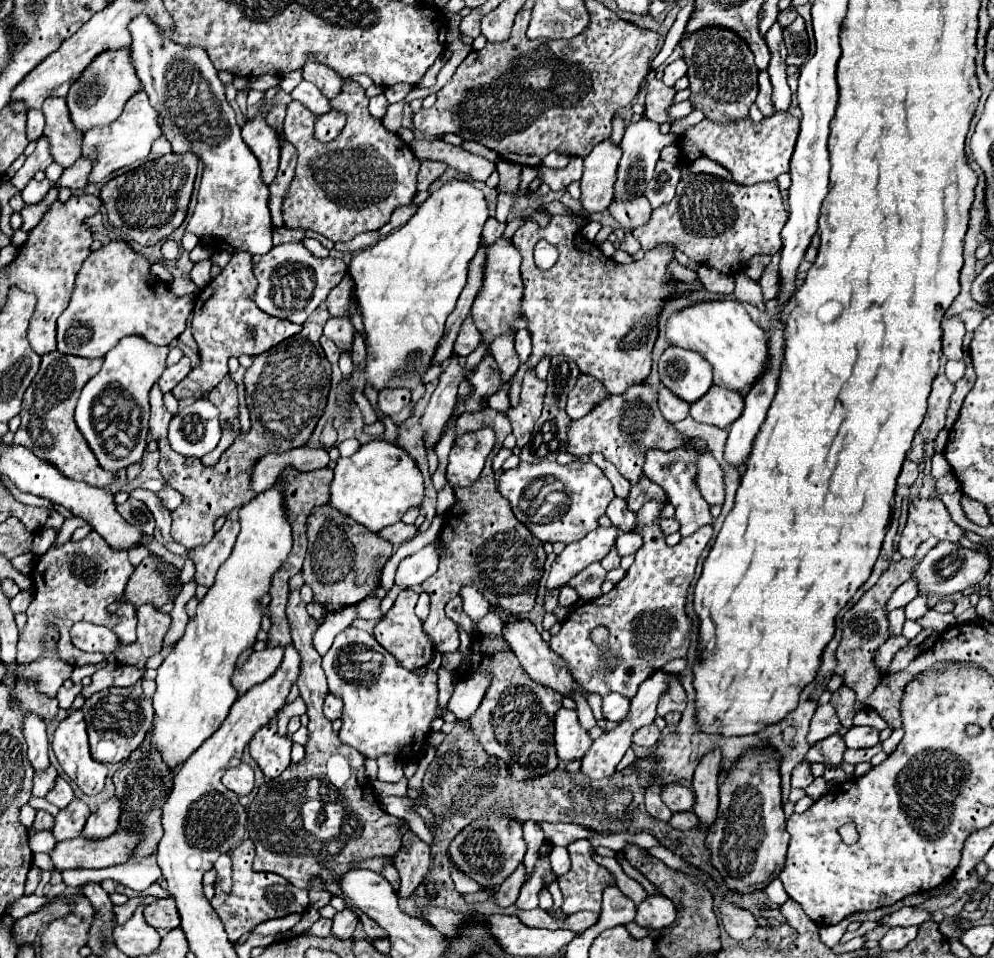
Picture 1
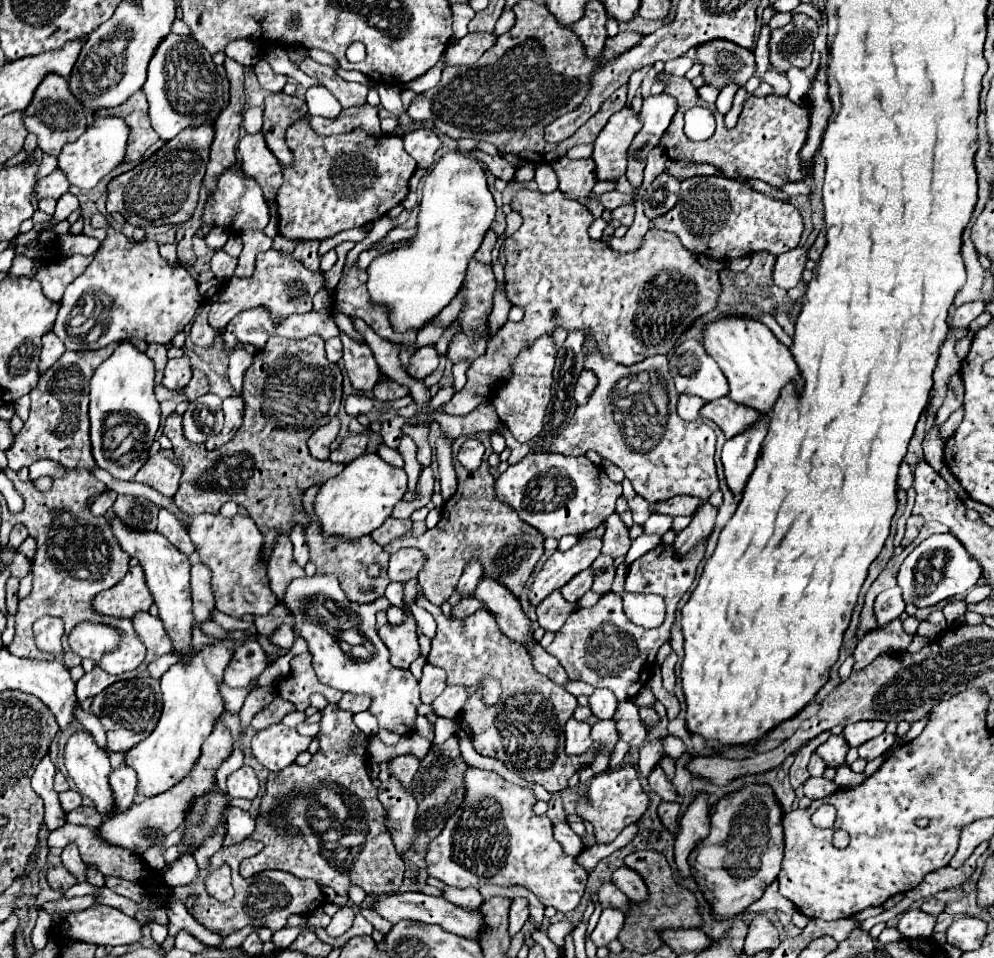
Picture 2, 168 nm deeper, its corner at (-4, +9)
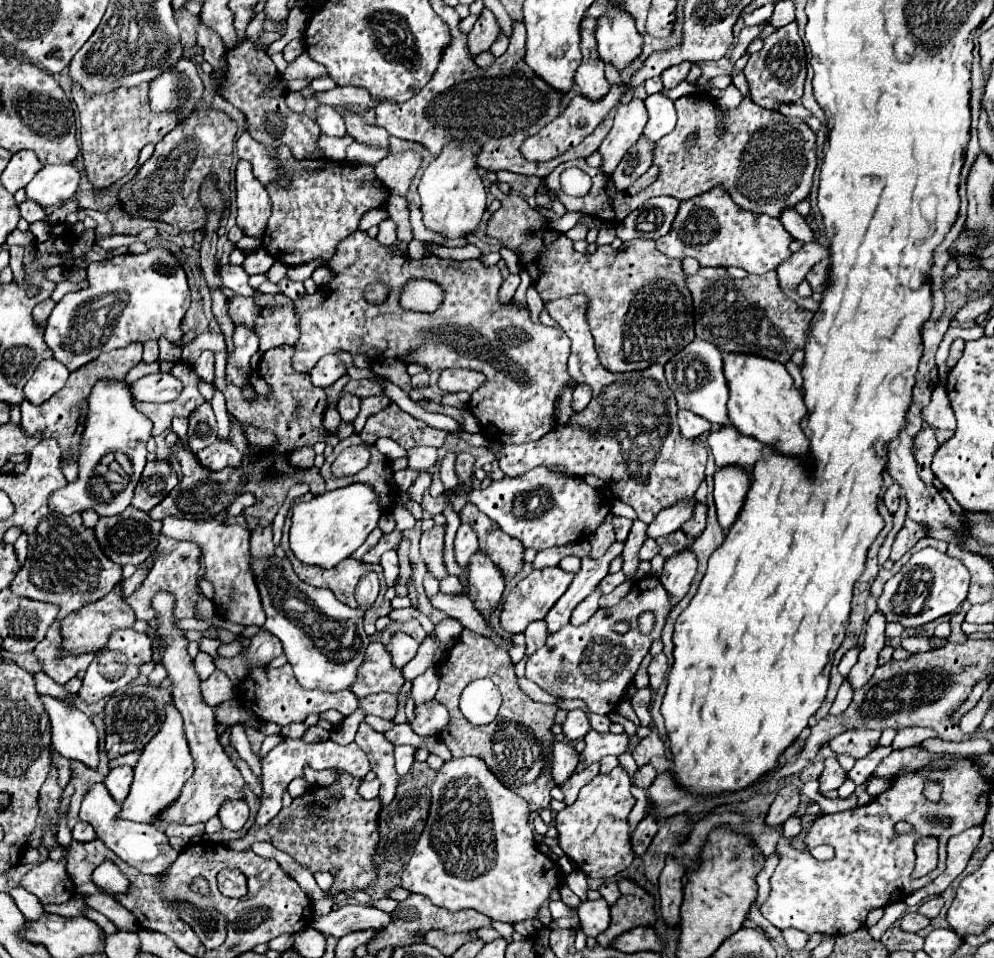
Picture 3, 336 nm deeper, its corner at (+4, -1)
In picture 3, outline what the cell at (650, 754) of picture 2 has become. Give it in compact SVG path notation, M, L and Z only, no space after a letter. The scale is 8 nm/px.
M649 724L649 728L651 728L651 734L647 738L643 738L631 752L635 762L637 762L637 766L649 764L657 756L665 758L665 742L659 738L659 732L657 732L657 728L653 724Z

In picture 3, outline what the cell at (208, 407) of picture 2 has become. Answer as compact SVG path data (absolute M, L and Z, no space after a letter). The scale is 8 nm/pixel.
M209 402L199 406L191 416L189 416L189 446L193 452L211 446L217 440L217 422L215 414Z

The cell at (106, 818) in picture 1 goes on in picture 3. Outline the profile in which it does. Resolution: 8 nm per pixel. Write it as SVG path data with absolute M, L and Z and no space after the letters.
M117 766L109 772L109 778L105 778L105 786L115 802L123 802L129 794L133 782L133 768L131 766Z

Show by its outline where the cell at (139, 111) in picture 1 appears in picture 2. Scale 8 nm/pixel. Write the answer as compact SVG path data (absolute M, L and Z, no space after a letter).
M95 116L91 126L87 126L87 130L79 136L79 140L63 148L61 156L57 158L59 168L69 176L69 182L73 186L91 190L99 184L103 176L107 176L113 168L117 168L121 160L125 160L125 148L129 142L129 134L131 134L131 128L121 116Z

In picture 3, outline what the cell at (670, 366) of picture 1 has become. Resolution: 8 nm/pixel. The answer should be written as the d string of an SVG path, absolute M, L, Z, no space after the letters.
M693 340L665 364L665 376L669 388L677 398L679 408L691 410L693 414L709 420L719 428L729 424L729 410L727 410L729 386L723 374L723 354L721 350L717 350L717 346L703 340Z

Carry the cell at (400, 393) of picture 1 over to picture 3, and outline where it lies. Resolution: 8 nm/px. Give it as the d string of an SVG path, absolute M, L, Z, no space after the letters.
M383 394L363 398L363 400L361 400L361 412L359 412L359 416L355 418L355 422L353 422L355 434L359 434L359 432L361 432L361 428L365 426L365 422L367 422L367 418L369 418L369 416L373 416L373 414L381 412L381 410L383 410L383 408L387 408L389 404L391 404L391 400L389 400L387 396L383 396Z

